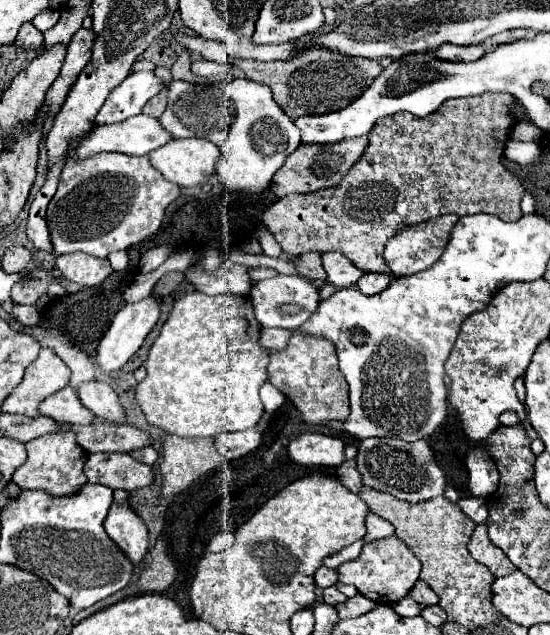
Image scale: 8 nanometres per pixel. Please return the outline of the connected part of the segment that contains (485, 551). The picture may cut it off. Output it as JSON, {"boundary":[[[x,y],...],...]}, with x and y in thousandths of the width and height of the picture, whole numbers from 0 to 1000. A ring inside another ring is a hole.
{"boundary":[[[882,825],[864,828],[864,838],[860,838],[849,863],[853,863],[856,876],[860,876],[867,885],[882,888],[900,910],[925,907],[929,901],[940,898],[940,894],[933,894],[933,888],[925,888],[925,879],[922,879],[900,857],[893,857],[893,850],[889,850],[889,844],[885,844]]]}

